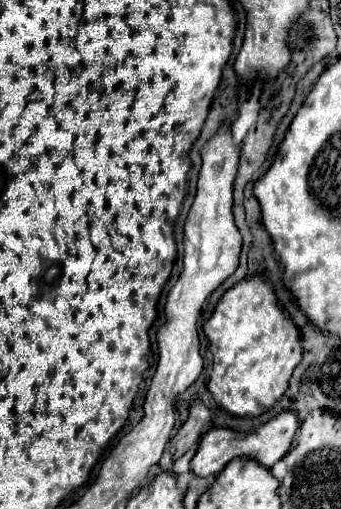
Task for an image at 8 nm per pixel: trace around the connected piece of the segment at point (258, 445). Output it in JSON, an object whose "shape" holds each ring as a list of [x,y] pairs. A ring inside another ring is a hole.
{"shape":[[[283,412],[279,414],[277,418],[269,420],[267,424],[259,426],[257,430],[253,432],[231,432],[229,428],[211,428],[207,430],[207,434],[203,434],[203,438],[199,440],[199,446],[197,446],[197,452],[191,460],[191,472],[195,476],[201,476],[201,478],[207,478],[211,474],[219,474],[233,458],[241,458],[241,456],[247,456],[247,458],[253,458],[255,462],[259,462],[261,466],[265,468],[271,468],[277,460],[281,460],[287,450],[291,448],[291,440],[297,432],[297,426],[299,426],[299,420],[295,416],[295,412]]]}

